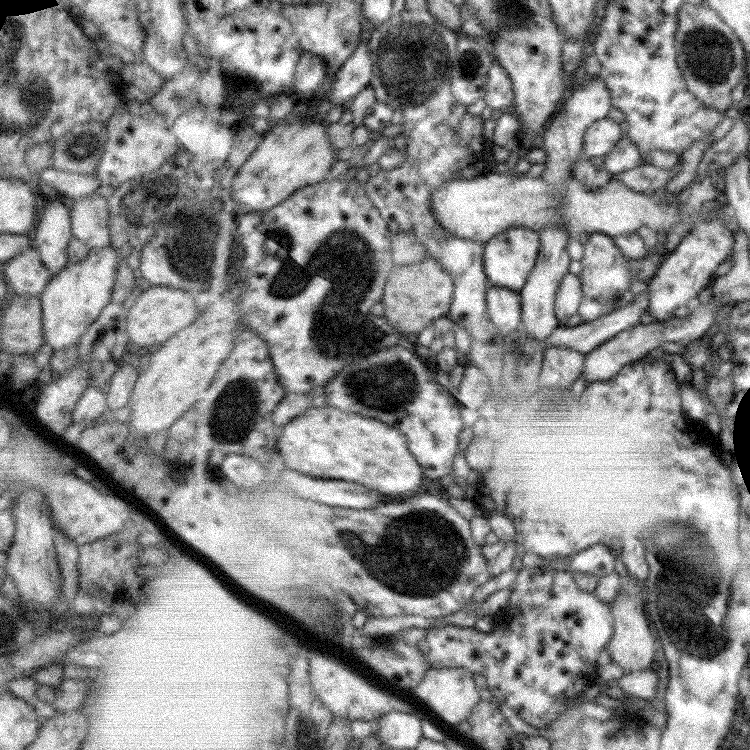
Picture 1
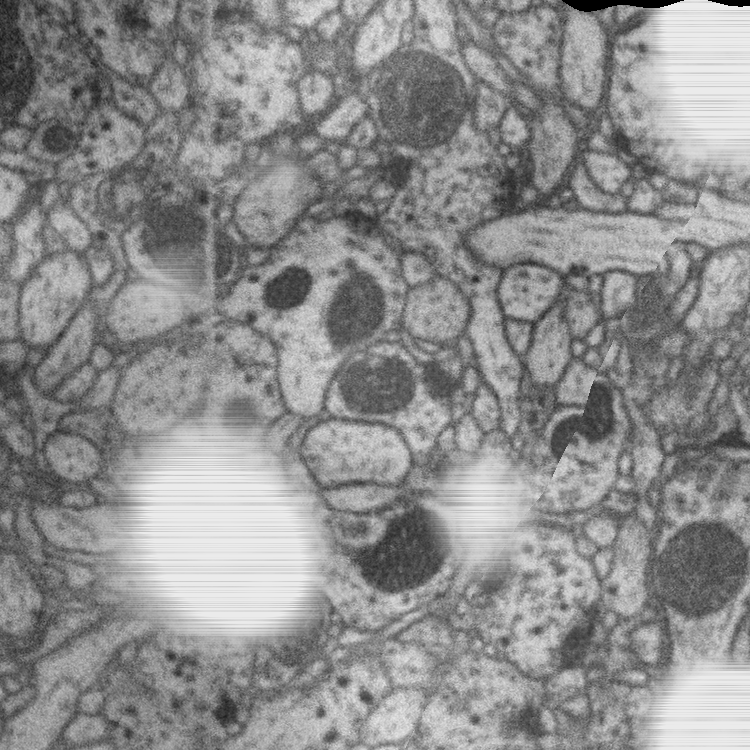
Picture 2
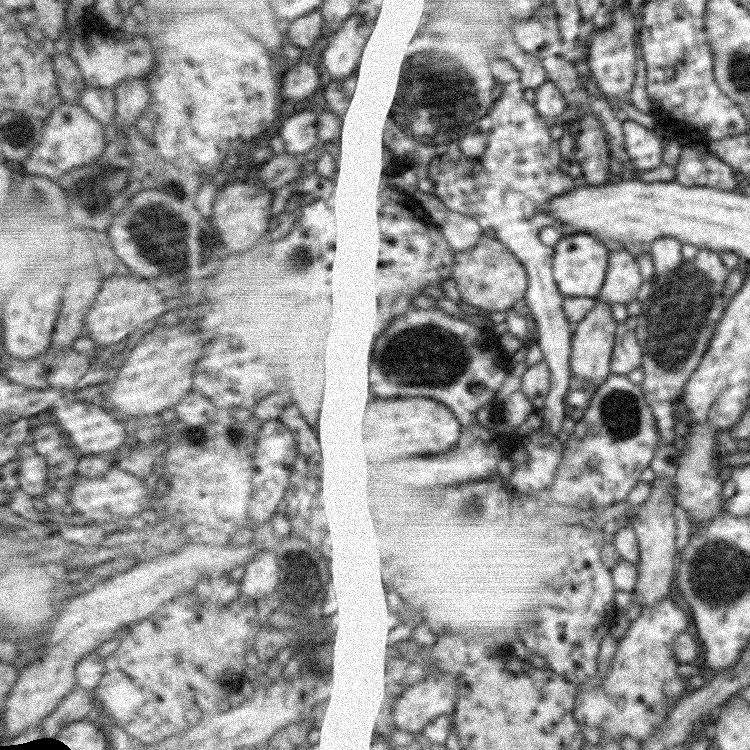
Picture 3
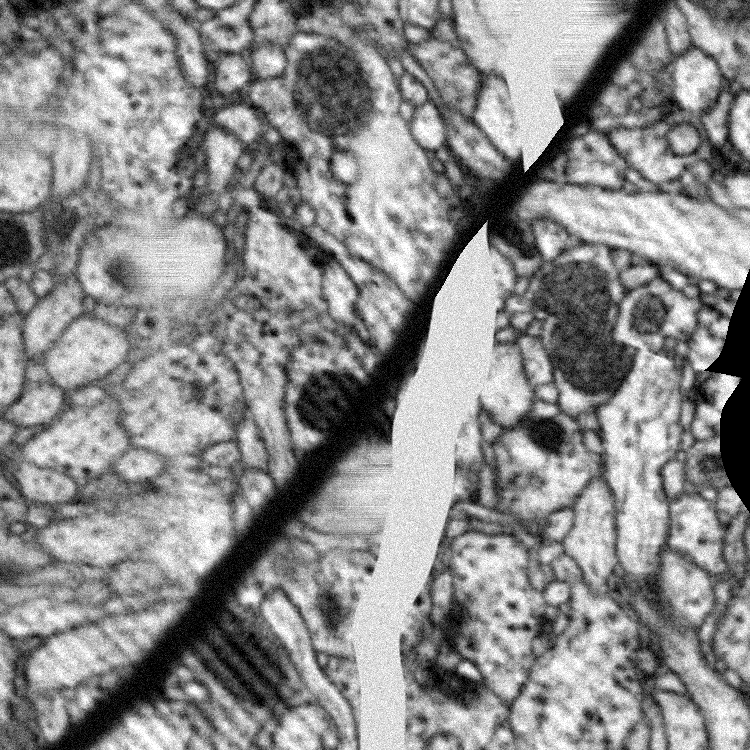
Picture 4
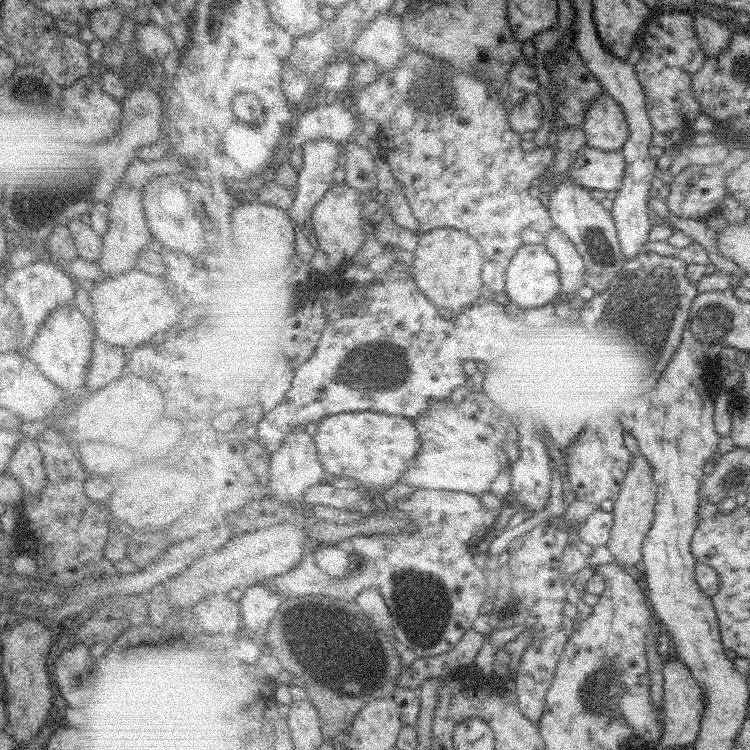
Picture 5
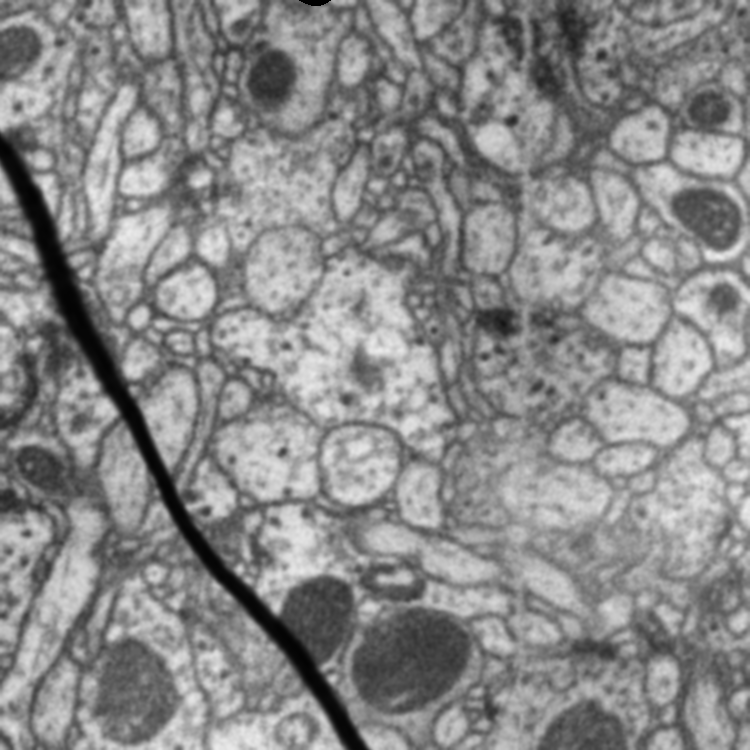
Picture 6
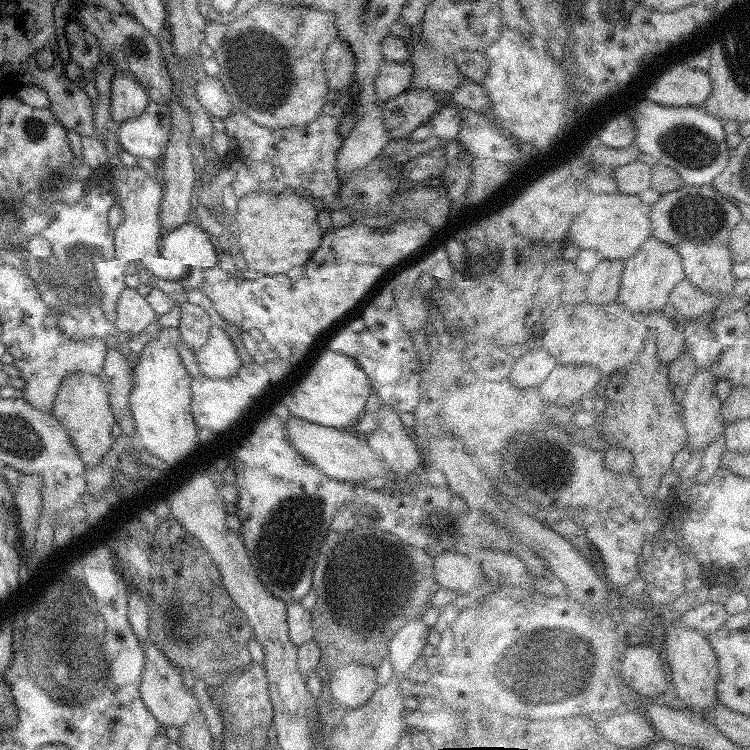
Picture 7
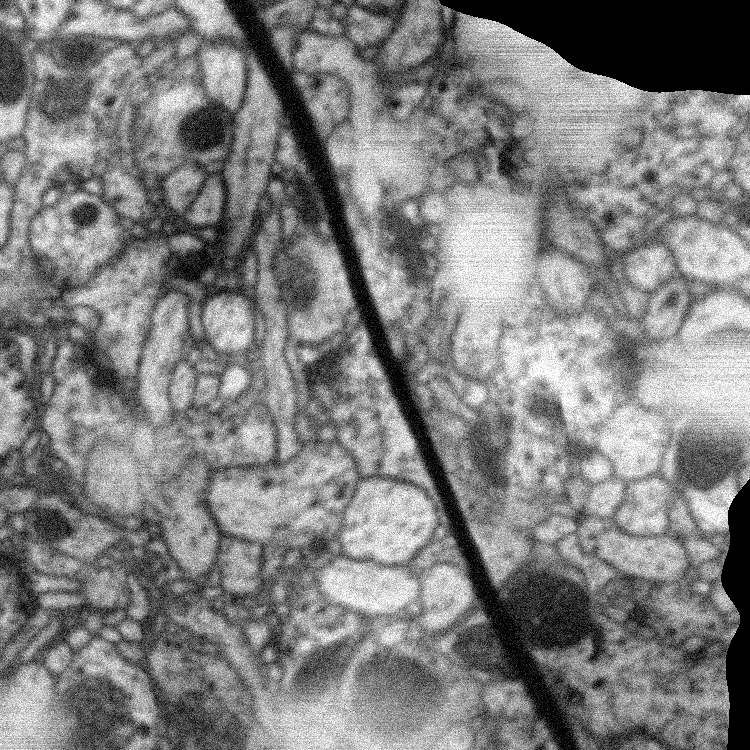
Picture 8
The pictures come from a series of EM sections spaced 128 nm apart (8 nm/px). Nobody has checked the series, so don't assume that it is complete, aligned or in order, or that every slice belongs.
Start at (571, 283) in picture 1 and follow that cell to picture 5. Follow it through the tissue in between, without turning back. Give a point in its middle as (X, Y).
(574, 270)

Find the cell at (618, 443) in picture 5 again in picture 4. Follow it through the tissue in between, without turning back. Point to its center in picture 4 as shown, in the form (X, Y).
(545, 465)

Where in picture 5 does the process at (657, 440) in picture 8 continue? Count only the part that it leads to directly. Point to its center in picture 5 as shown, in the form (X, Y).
(129, 310)

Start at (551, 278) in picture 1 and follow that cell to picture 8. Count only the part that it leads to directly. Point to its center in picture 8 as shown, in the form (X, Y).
(190, 538)

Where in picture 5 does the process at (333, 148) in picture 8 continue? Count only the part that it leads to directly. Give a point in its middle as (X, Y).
(384, 42)

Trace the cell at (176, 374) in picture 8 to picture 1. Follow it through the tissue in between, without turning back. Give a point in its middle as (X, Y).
(560, 368)

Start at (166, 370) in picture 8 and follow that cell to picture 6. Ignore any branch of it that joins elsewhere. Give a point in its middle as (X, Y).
(131, 239)

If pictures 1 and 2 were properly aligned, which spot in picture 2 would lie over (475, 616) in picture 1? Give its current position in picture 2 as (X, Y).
(454, 607)

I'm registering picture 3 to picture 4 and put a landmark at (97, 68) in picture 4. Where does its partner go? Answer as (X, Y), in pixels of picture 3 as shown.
(185, 59)

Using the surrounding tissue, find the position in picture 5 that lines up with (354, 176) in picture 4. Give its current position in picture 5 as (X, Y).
(446, 162)

